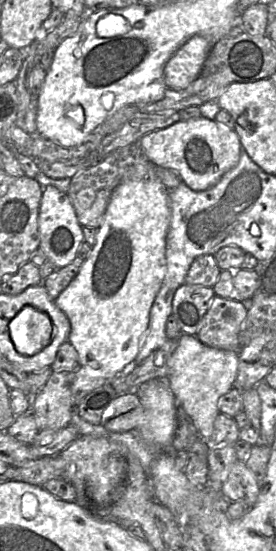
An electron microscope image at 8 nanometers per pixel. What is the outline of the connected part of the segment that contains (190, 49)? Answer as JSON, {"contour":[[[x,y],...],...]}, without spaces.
{"contour":[[[195,35],[181,45],[164,67],[164,81],[168,88],[183,90],[200,74],[212,42]]]}

